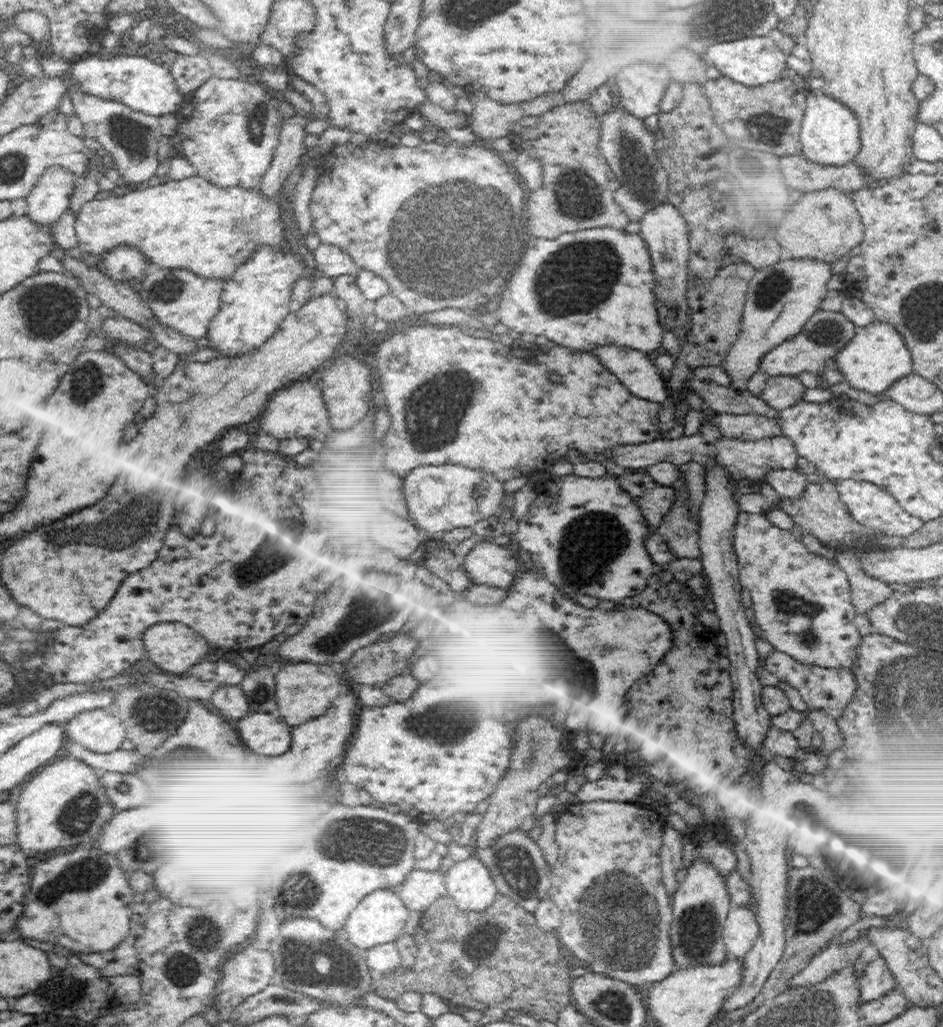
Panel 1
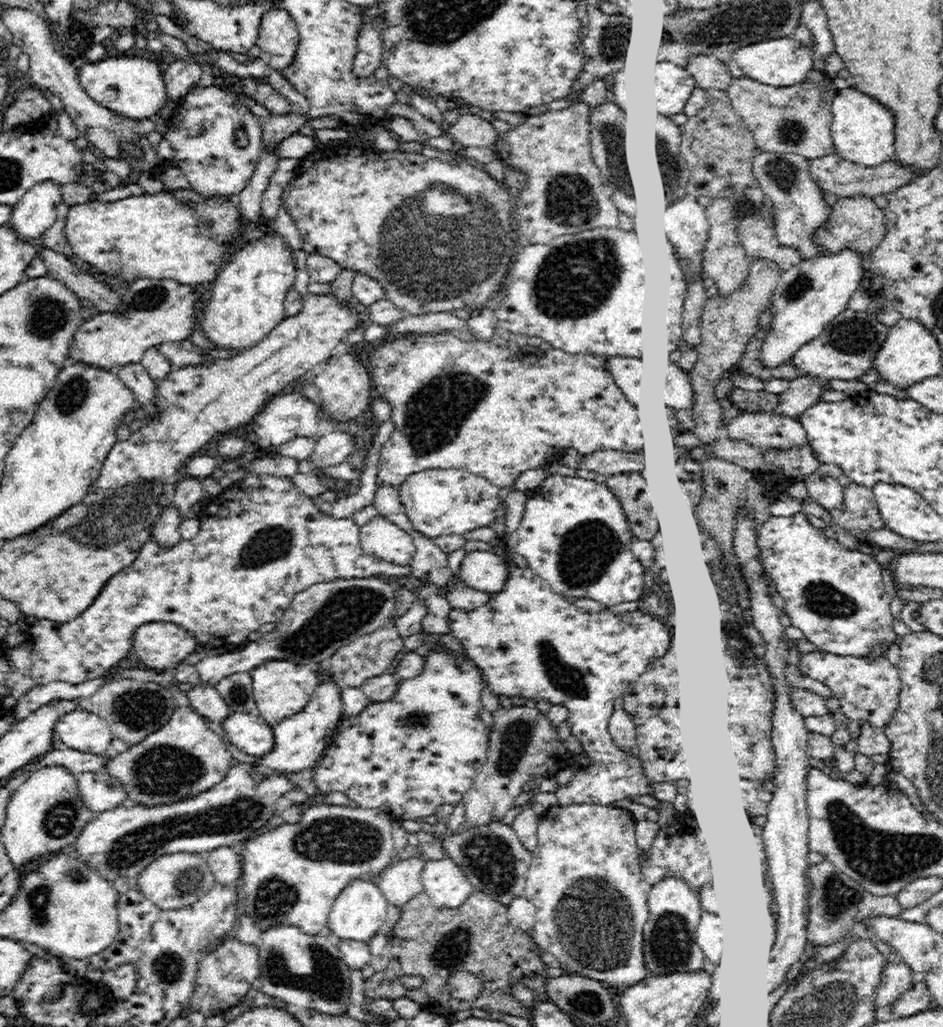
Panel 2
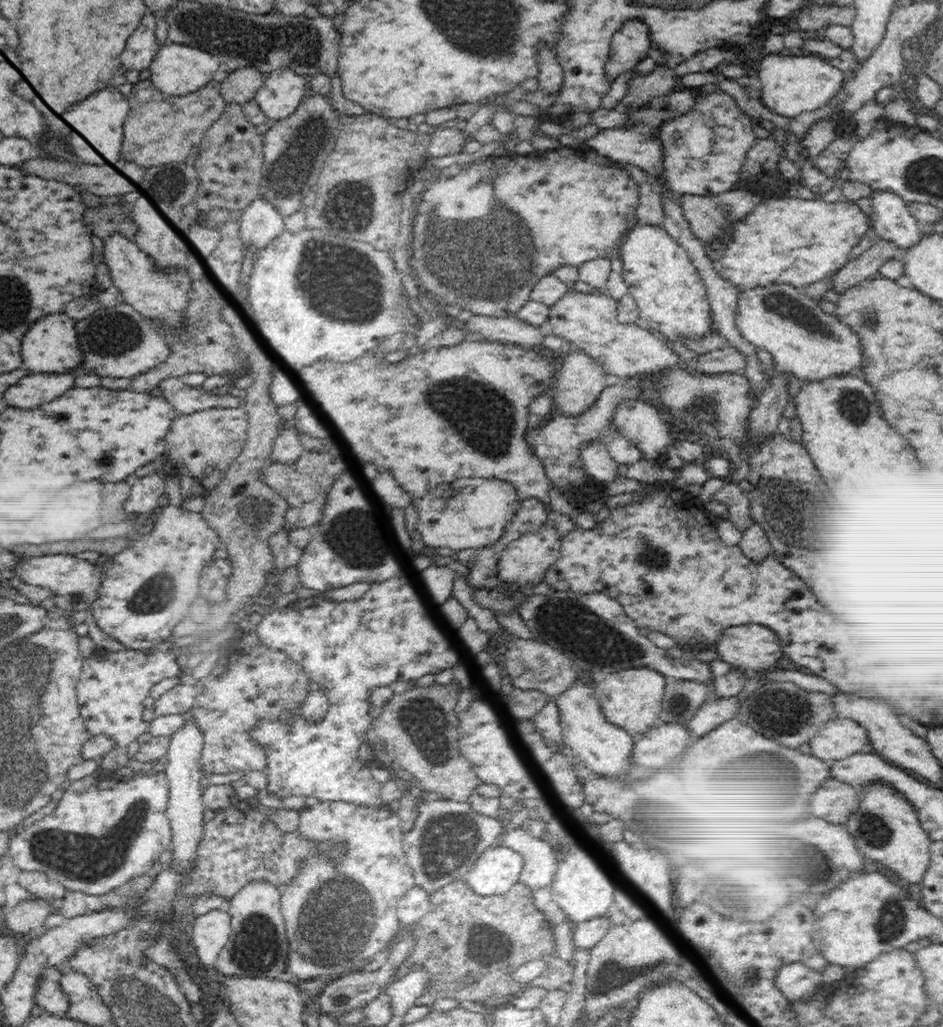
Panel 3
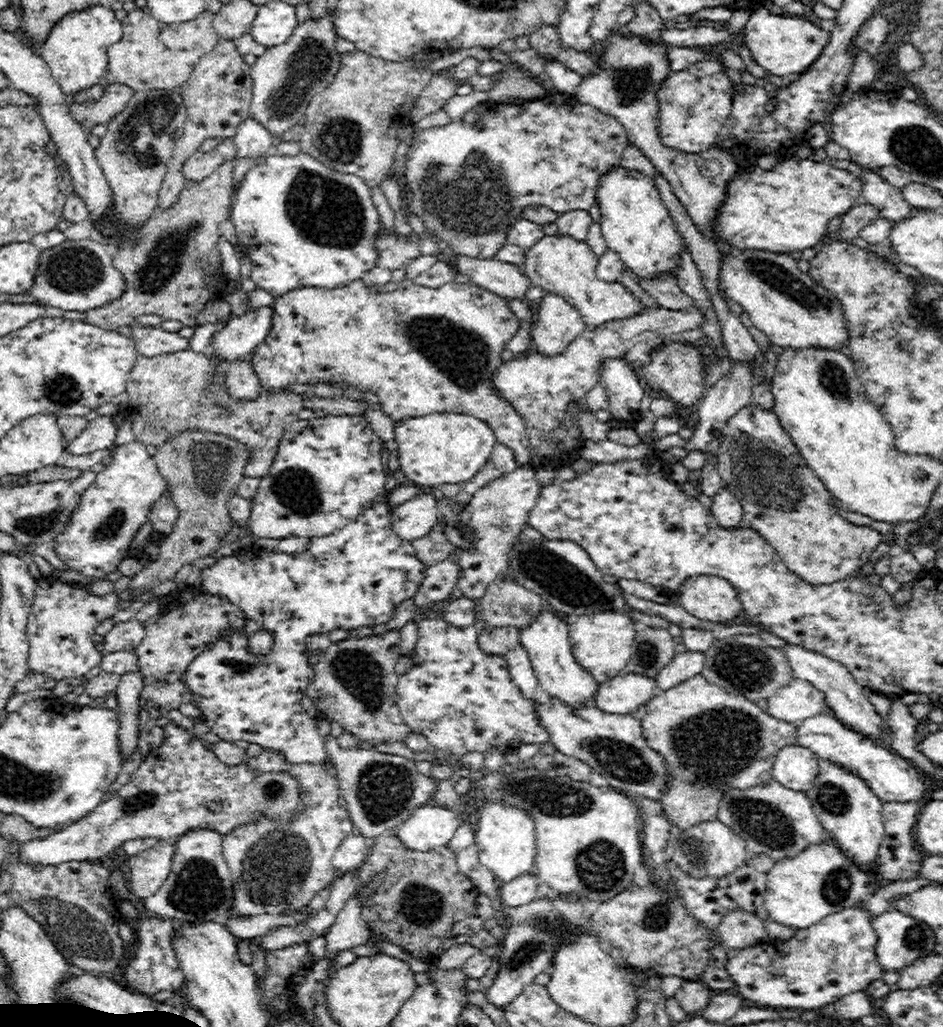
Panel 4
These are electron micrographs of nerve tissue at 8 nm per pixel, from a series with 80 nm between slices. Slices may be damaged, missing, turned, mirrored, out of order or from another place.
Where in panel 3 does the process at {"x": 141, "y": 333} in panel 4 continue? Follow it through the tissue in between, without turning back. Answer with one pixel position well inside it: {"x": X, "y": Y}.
{"x": 186, "y": 399}

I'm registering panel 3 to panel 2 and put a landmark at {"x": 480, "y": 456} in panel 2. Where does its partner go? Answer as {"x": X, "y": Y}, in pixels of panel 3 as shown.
{"x": 440, "y": 465}

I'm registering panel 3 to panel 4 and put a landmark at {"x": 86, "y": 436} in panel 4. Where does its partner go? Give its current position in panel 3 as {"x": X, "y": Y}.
{"x": 128, "y": 503}

